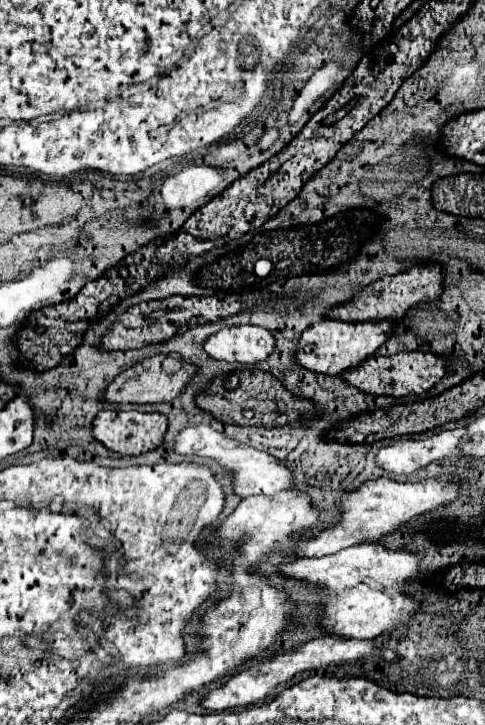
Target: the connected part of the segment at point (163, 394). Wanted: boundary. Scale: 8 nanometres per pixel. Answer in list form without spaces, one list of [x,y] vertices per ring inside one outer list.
[[[165,355],[149,357],[149,359],[145,359],[145,361],[141,361],[133,367],[129,367],[121,375],[117,375],[113,379],[113,383],[105,389],[105,399],[109,399],[111,403],[163,403],[163,401],[173,401],[177,395],[183,395],[185,389],[187,389],[189,379],[199,373],[199,367],[195,367],[193,363],[189,363],[181,355],[177,355],[177,359],[181,361],[183,367],[177,373],[167,375],[161,369],[163,359],[165,359]]]

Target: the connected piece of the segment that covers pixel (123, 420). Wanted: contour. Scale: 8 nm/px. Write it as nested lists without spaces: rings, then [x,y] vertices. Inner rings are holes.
[[[101,411],[93,419],[93,435],[107,449],[121,455],[143,455],[155,451],[167,433],[167,417],[161,413],[141,413],[141,411]]]

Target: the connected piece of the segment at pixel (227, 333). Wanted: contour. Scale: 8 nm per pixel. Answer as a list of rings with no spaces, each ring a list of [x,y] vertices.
[[[241,325],[211,335],[203,347],[217,361],[253,367],[271,357],[271,351],[275,351],[275,337],[265,327]]]

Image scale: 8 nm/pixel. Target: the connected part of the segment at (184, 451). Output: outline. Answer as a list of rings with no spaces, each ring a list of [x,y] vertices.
[[[189,425],[185,427],[175,441],[175,451],[181,455],[203,455],[203,457],[211,457],[217,459],[219,463],[223,463],[229,471],[233,471],[235,475],[235,493],[239,497],[251,497],[251,495],[275,495],[279,491],[287,491],[293,487],[293,471],[281,463],[277,457],[263,453],[255,447],[237,443],[235,439],[229,439],[227,435],[223,435],[221,431],[215,431],[209,425]]]

